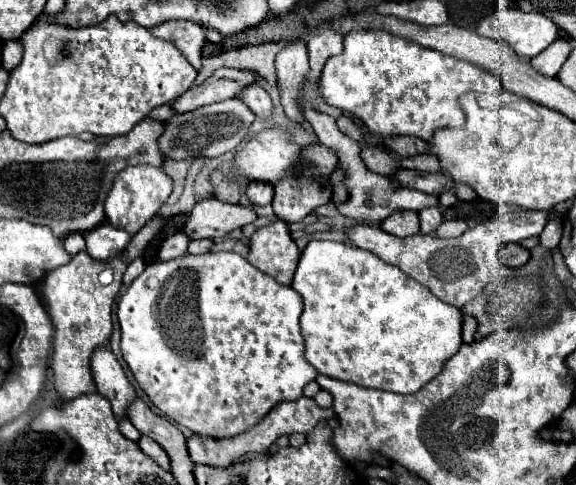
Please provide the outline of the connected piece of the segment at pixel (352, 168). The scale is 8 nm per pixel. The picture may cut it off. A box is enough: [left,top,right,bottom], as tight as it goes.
[304,112,438,224]

